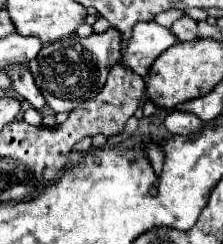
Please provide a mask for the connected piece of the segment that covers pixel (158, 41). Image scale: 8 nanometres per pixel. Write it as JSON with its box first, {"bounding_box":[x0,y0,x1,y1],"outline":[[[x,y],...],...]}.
{"bounding_box":[120,22,178,76],"outline":[[[140,22],[134,26],[132,38],[128,40],[128,50],[120,64],[132,68],[138,76],[146,76],[154,60],[176,42],[178,38],[168,28],[156,22]]]}

